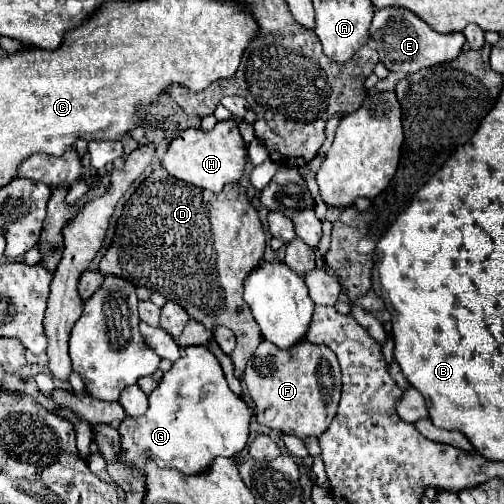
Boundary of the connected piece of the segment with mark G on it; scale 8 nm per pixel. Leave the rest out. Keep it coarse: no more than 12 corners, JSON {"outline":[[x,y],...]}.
{"outline":[[187,346],[121,422],[121,462],[187,476],[245,448],[253,410]]}

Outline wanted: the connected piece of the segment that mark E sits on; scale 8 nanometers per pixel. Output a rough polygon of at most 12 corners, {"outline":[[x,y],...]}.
{"outline":[[407,8],[375,10],[369,34],[391,72],[451,62],[465,36]]}

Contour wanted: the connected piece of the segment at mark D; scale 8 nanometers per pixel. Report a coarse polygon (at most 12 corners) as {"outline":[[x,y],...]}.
{"outline":[[167,92],[127,136],[155,146],[99,272],[231,328],[241,380],[263,340],[243,280],[267,244],[239,184],[161,156],[199,128]]}

